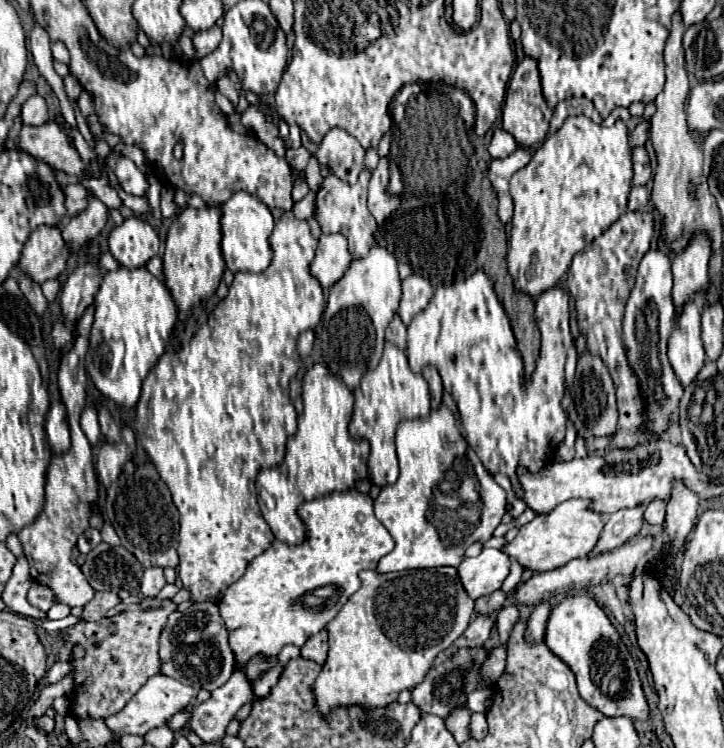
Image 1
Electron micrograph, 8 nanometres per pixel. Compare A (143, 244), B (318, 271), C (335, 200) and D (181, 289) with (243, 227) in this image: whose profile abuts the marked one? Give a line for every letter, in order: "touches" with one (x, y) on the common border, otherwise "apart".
A: apart
B: apart
C: apart
D: touches (221, 237)

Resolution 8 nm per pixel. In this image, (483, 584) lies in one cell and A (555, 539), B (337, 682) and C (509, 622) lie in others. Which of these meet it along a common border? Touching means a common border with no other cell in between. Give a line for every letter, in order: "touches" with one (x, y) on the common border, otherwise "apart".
A: touches (505, 553)
B: touches (463, 586)
C: apart

